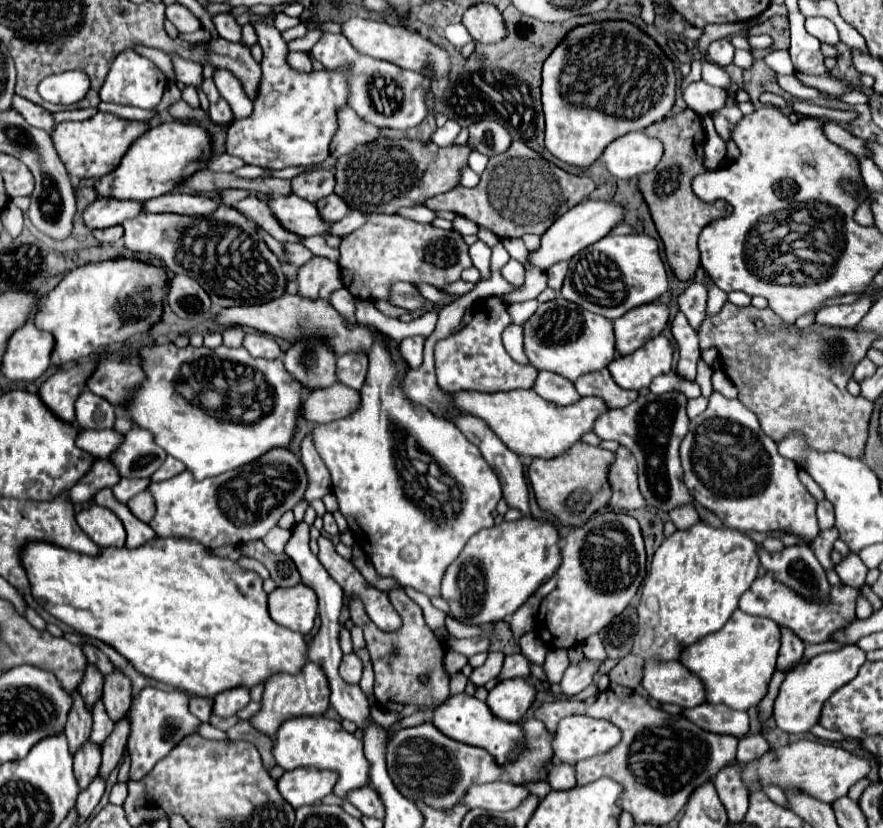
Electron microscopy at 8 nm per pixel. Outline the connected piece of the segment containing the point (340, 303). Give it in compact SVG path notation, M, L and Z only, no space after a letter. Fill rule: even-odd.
M343 289L343 291L335 291L331 293L331 303L335 305L335 309L347 319L347 325L351 327L355 323L355 299Z

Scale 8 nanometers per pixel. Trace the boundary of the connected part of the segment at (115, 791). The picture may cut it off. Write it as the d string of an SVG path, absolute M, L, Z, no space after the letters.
M119 781L117 785L113 785L111 795L109 795L109 803L111 805L121 805L127 799L127 781Z

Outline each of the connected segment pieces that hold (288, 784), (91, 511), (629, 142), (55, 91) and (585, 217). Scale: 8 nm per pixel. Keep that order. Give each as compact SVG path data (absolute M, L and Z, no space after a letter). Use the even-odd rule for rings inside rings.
M311 767L285 771L277 779L277 789L283 795L287 803L291 803L293 809L299 809L303 805L311 805L321 801L325 795L333 791L333 785L337 781L337 775L331 771L317 771Z
M93 503L87 511L77 513L77 523L99 547L123 547L125 545L123 523L111 509L105 509Z
M633 131L609 143L603 151L603 161L611 175L631 179L655 169L661 155L663 145L659 139L649 137L643 131Z
M65 71L51 75L39 83L39 95L49 103L73 105L81 101L91 85L83 71Z
M581 201L579 205L575 205L573 209L569 209L567 213L563 213L543 235L541 235L541 245L539 249L531 251L527 257L527 265L545 271L551 265L559 263L559 261L569 261L573 255L577 255L581 249L593 245L595 241L603 239L623 217L621 207L607 203L607 201Z

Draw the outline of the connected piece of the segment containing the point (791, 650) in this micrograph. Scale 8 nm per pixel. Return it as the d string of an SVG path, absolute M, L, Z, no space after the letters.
M781 627L781 649L777 659L777 669L793 667L801 659L803 649L805 649L805 643L799 637L795 637L795 633Z

